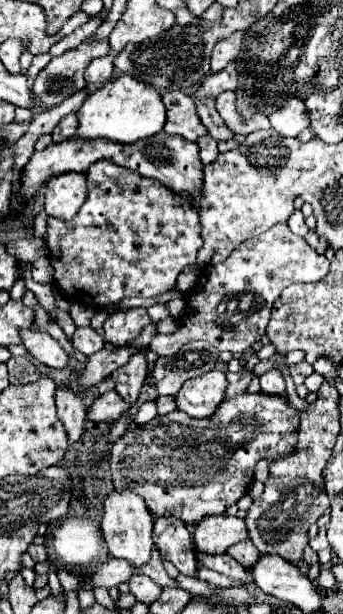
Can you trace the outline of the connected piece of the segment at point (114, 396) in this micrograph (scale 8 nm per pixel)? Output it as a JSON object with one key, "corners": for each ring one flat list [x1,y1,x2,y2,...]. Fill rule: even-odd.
{"corners":[[111,390,111,392,107,392,103,396,97,396,93,400,93,406,91,406,87,418,91,422,95,422,95,424,99,424,99,422,115,422,127,410,129,410,129,404,115,390]]}

